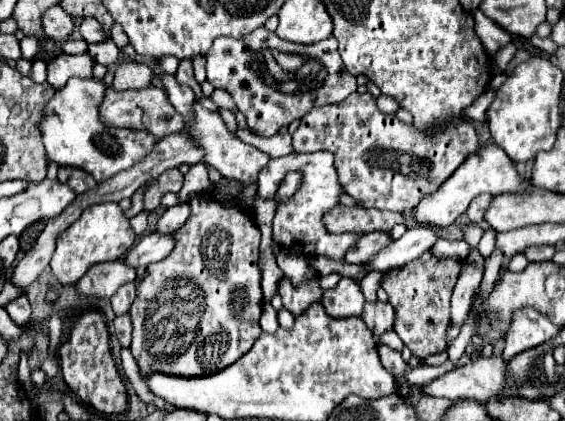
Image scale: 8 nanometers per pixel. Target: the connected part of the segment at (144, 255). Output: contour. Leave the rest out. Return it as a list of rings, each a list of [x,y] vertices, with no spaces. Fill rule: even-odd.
[[[151,232],[145,234],[135,246],[133,250],[129,250],[127,254],[127,264],[131,264],[133,268],[137,266],[147,266],[151,262],[159,262],[163,258],[167,258],[171,254],[175,246],[175,238],[173,234],[161,234],[161,232]]]

